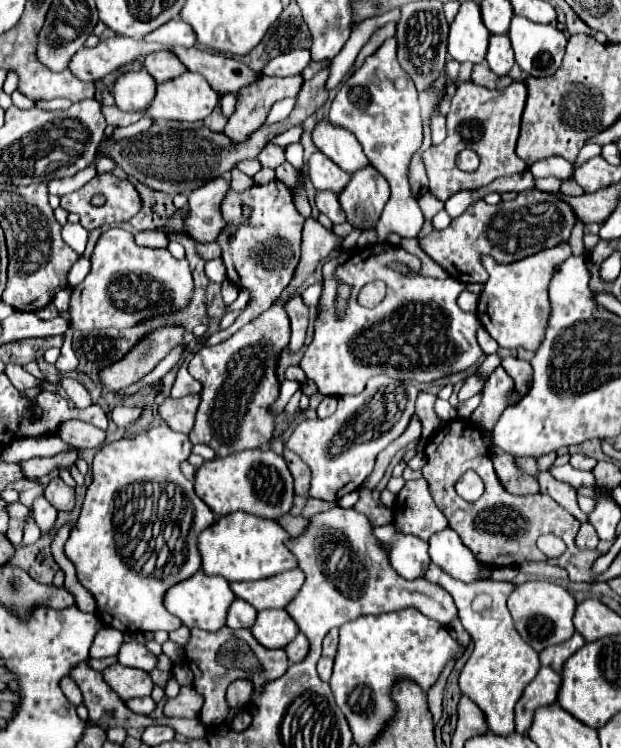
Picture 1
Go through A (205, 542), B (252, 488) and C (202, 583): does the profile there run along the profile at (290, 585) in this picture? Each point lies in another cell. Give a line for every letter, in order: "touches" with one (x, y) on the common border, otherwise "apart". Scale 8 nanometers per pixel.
A: touches (263, 577)
B: apart
C: touches (231, 590)

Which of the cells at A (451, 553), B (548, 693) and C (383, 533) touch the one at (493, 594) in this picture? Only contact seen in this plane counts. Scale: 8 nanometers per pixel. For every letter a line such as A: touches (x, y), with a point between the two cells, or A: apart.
A: touches (451, 575)
B: touches (519, 698)
C: touches (425, 568)

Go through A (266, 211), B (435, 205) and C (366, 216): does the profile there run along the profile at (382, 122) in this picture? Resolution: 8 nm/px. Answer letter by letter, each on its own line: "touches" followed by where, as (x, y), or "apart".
A: apart
B: touches (421, 209)
C: touches (389, 189)

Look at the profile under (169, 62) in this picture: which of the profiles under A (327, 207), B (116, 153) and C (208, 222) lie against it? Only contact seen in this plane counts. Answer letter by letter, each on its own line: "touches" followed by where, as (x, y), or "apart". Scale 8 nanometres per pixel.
A: apart
B: apart
C: apart

